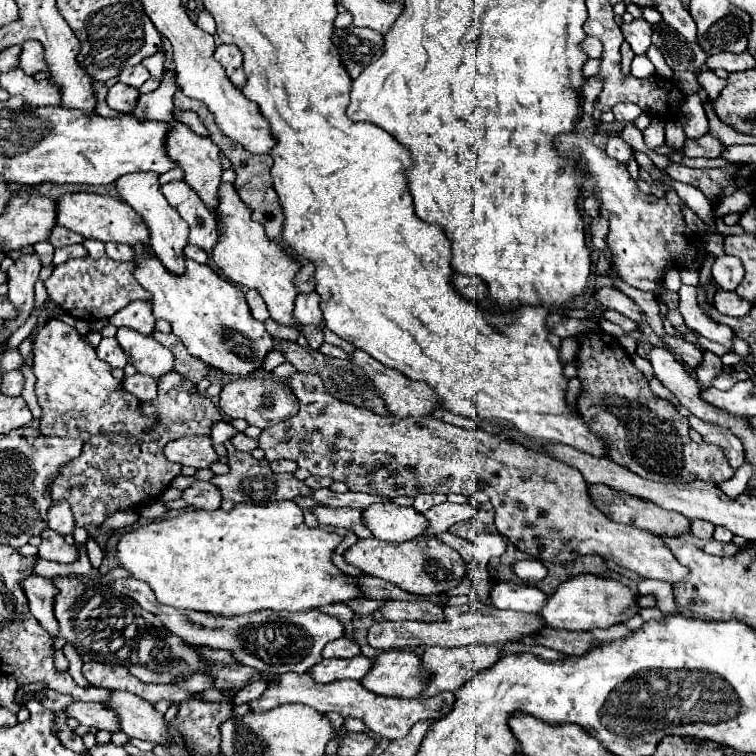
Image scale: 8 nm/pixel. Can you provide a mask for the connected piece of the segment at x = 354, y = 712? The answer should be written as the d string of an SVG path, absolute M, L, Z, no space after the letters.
M309 672L281 674L281 676L273 676L273 678L275 678L275 684L267 686L265 694L259 700L249 702L253 712L267 712L267 710L273 710L273 708L277 708L281 704L289 704L289 702L307 704L321 714L337 712L343 718L347 718L347 716L361 718L369 730L373 730L375 734L389 738L389 740L397 740L397 738L407 736L411 726L421 720L439 720L439 718L447 716L453 710L453 702L455 702L453 692L443 692L443 694L431 696L427 700L423 700L423 698L407 700L407 698L387 698L387 696L373 694L367 688L363 688L361 682L353 682L353 680L337 680L331 684L317 684L317 682L313 682Z

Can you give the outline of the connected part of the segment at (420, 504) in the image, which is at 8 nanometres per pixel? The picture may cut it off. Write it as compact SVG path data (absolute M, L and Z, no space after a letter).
M430 493L430 494L421 494L421 496L415 496L415 504L413 508L417 512L427 512L429 508L437 504L441 504L447 501L447 495L442 493Z

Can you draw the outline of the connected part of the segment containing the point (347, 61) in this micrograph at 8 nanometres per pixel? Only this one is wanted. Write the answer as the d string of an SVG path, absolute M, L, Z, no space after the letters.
M349 26L345 30L335 28L333 44L339 50L341 62L351 78L357 78L363 68L373 62L375 56L381 54L383 36L371 28L355 28Z

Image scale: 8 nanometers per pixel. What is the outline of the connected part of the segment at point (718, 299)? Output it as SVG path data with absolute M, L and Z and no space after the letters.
M725 290L715 292L713 304L721 314L727 314L727 316L745 316L753 306L751 302L745 302L745 298L741 298L737 292L725 292Z

